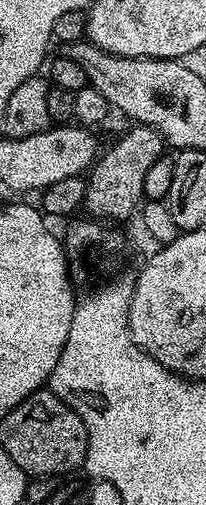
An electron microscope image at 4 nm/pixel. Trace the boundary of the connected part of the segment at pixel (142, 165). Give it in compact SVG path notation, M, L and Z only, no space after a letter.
M133 126L130 132L125 132L113 148L100 153L99 159L87 173L85 180L84 211L98 222L117 222L125 220L129 215L138 211L145 191L143 182L147 170L166 151L167 145L157 130L144 126Z

